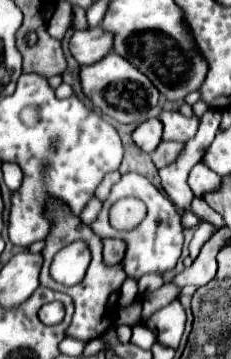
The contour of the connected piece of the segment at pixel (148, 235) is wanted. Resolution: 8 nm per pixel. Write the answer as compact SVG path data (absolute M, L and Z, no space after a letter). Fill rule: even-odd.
M135 172L123 174L123 178L113 186L109 198L103 202L101 214L91 224L91 230L95 234L105 234L107 238L119 238L119 240L123 240L127 244L127 252L125 252L125 258L123 258L121 266L123 266L125 274L131 276L131 278L141 278L143 274L151 274L151 272L161 272L163 274L163 272L173 270L177 260L179 260L179 256L181 256L181 250L183 250L181 214L177 212L173 202L159 188L155 188L145 176L135 174ZM125 196L135 196L135 198L143 200L147 204L147 216L145 216L145 220L137 228L133 228L129 232L119 232L119 230L111 228L107 214L109 214L109 208L119 198L125 198Z

